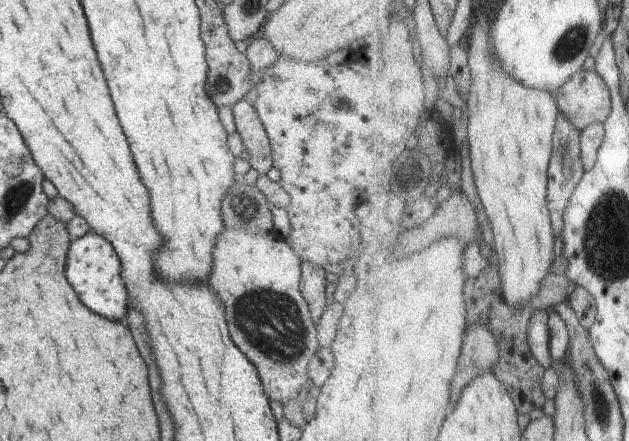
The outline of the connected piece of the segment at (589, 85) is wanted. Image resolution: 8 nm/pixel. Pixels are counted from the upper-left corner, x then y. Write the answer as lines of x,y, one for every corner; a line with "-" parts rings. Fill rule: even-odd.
580,70
556,94
562,113
582,130
595,123
606,123
612,116
613,91
597,70

